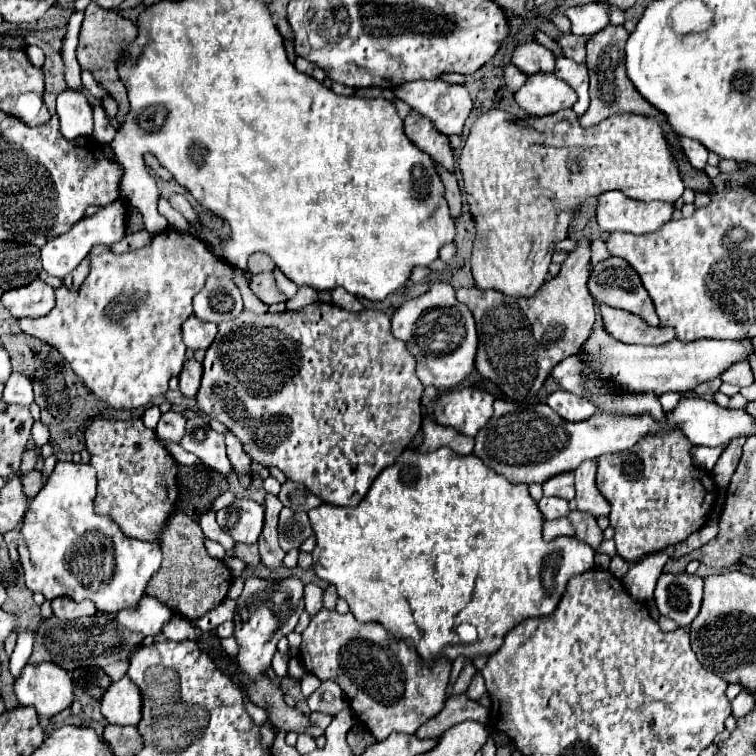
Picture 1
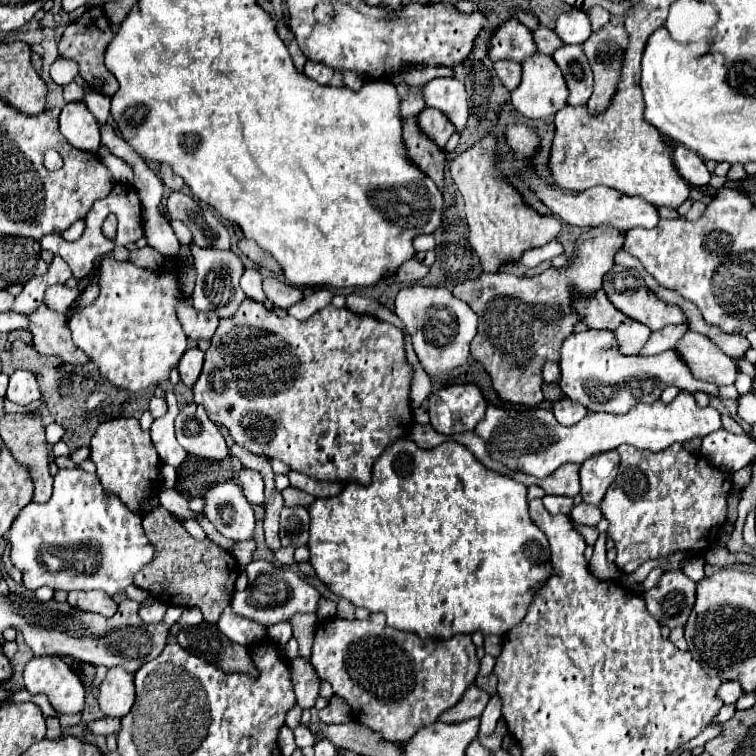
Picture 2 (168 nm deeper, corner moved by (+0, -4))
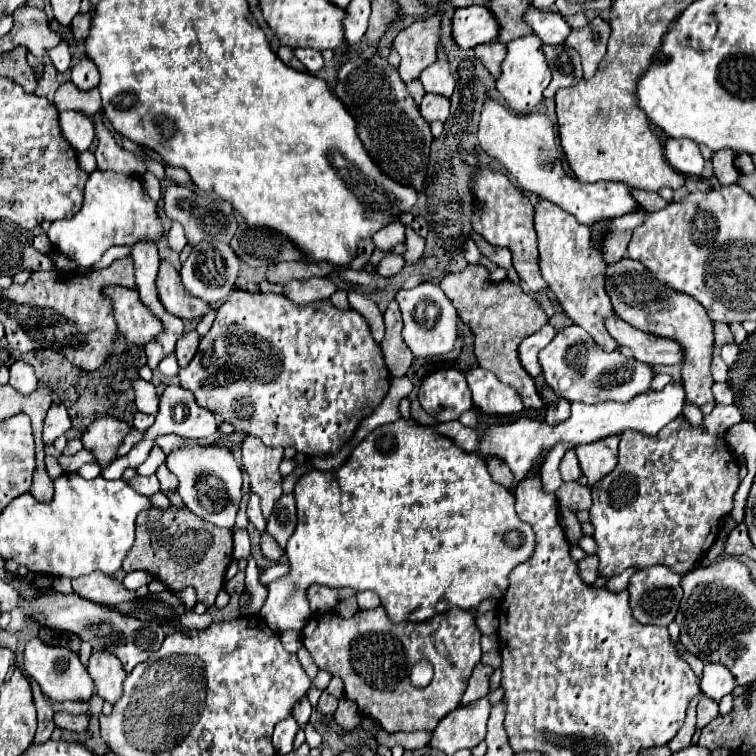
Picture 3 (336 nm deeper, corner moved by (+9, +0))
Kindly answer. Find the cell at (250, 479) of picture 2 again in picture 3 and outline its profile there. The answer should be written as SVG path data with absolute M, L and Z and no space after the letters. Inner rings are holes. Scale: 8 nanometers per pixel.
M249 491L247 515L249 515L249 521L263 533L263 531L265 531L265 519L263 519L263 515L261 515L261 509L259 509L259 497L257 497L255 491Z

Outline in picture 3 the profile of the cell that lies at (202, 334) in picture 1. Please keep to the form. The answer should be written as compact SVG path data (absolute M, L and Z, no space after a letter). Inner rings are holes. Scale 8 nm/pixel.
M167 259L159 261L159 273L157 273L155 285L157 285L159 301L165 307L165 311L183 321L201 319L213 311L203 301L193 301L193 297L185 297L185 293L181 289L179 273L173 269L173 265Z

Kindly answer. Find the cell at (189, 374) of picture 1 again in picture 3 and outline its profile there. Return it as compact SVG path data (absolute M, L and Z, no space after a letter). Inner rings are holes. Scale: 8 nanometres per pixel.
M195 331L183 335L183 337L177 341L175 357L177 357L179 367L187 367L187 365L191 363L191 359L193 359L195 353L197 353L197 347L199 347L199 335L197 335Z

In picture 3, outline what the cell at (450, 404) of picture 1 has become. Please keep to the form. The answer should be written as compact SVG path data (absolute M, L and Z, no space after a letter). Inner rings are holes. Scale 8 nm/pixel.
M457 369L427 375L419 389L419 403L439 423L455 421L473 407L465 375Z

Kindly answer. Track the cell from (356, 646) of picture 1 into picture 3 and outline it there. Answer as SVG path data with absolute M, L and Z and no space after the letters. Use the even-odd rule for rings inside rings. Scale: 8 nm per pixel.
M381 607L357 611L351 619L335 613L311 615L303 627L303 645L315 665L339 677L345 685L345 697L357 703L359 713L375 719L389 733L433 731L445 713L459 707L465 685L481 659L479 639L475 615L463 609L449 609L423 623L403 621L401 631L395 631L395 625ZM423 659L431 661L435 675L427 687L415 687L409 673Z

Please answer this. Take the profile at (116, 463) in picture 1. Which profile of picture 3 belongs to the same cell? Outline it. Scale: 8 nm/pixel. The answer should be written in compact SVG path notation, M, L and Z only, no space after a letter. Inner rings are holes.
M101 417L95 419L85 431L83 431L83 447L93 453L97 465L105 469L111 465L119 455L119 447L123 439L131 433L131 425L125 421L119 421L115 417Z

